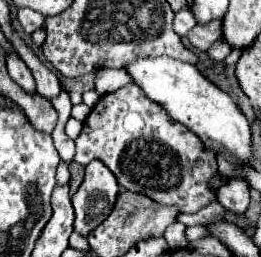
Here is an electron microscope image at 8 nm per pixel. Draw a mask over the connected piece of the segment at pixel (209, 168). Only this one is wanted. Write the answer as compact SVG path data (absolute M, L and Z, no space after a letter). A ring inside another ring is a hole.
M134 84L102 96L84 120L82 134L76 138L74 160L86 166L94 158L112 170L122 188L146 194L158 204L176 204L180 212L198 212L214 200L208 180L218 170L216 154L204 148L188 128L174 122L164 108L152 104Z

